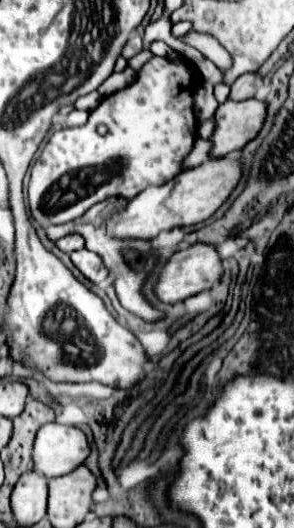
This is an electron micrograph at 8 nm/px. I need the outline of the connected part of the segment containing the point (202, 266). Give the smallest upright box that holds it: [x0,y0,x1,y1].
[154,244,222,304]

